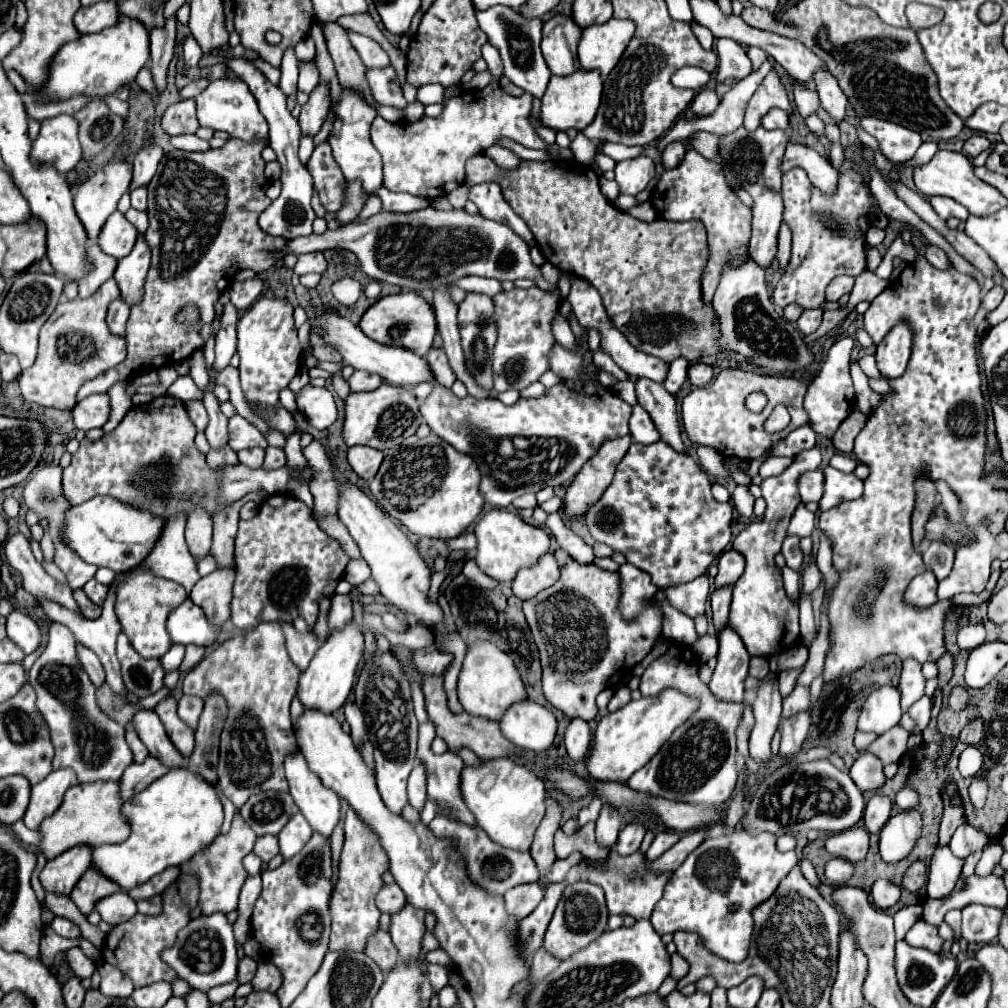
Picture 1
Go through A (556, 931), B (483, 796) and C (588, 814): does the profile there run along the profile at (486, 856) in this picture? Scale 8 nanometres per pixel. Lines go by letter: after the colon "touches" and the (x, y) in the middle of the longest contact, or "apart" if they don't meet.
A: apart
B: touches (499, 843)
C: apart

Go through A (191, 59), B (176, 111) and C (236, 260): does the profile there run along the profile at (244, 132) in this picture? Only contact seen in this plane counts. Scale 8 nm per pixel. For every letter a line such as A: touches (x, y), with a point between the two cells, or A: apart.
A: apart
B: touches (196, 113)
C: touches (248, 142)

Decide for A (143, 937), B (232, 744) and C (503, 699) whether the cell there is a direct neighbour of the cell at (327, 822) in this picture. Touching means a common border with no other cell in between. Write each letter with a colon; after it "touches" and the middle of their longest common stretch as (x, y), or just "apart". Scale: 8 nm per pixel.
A: apart
B: touches (284, 769)
C: apart

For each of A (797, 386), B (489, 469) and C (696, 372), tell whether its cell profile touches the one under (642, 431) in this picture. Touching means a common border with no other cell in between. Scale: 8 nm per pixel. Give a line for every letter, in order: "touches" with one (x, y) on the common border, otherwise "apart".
A: apart
B: touches (629, 420)
C: apart

